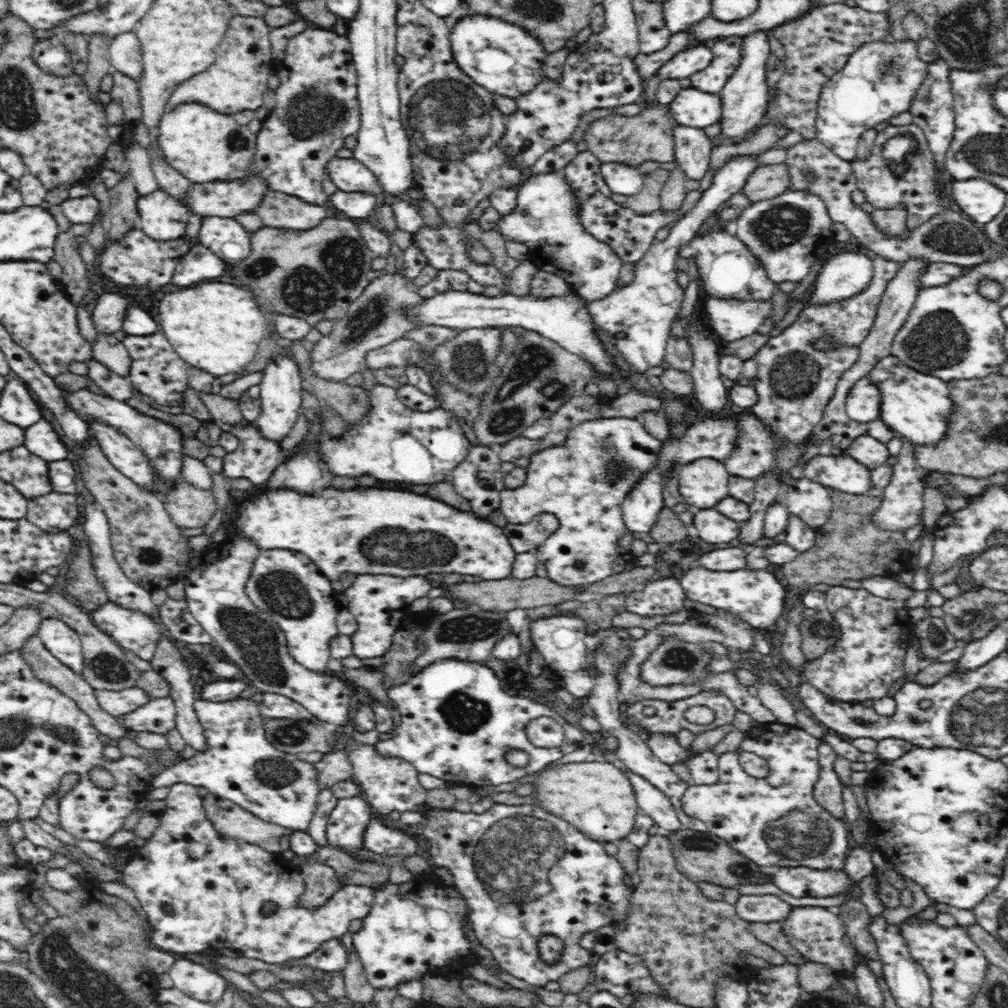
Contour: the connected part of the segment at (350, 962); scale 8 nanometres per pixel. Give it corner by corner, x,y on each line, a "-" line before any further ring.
353,948
343,968
345,999
352,1003
373,1003
375,988
368,982
363,964

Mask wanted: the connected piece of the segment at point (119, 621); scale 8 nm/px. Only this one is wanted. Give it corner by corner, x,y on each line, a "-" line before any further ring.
112,601
92,610
92,622
96,627
114,638
123,650
133,652
145,661
155,656
159,640
166,636
153,617

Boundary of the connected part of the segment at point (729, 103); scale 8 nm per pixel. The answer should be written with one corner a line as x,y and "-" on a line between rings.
752,32
744,37
743,59
732,78
719,92
722,100
722,116
719,122
721,133
727,136
726,140
734,139
736,144
748,140
751,132
766,114
769,92
766,79
766,64
770,53
769,32

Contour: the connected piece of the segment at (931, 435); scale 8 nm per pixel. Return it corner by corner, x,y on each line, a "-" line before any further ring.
890,354
880,359
867,376
881,392
880,420
914,445
935,445
947,431
953,410
948,385
940,378
919,373

